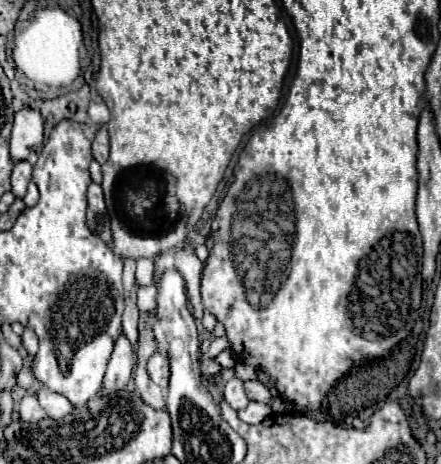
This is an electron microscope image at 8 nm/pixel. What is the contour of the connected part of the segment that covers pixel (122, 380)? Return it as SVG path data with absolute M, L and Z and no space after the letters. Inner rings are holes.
M121 334L119 340L115 342L115 350L113 350L109 366L107 366L103 392L115 394L119 390L125 390L125 386L131 378L131 372L133 372L133 364L135 364L135 350L131 348L129 340Z

